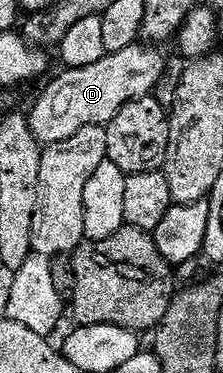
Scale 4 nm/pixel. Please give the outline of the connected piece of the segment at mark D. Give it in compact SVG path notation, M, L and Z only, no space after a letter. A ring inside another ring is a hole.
M135 44L115 54L105 54L96 64L88 64L88 68L63 69L62 75L47 84L46 91L28 110L36 140L48 147L90 125L105 127L124 104L153 95L155 86L167 73L166 62L158 50L161 49L150 44Z

